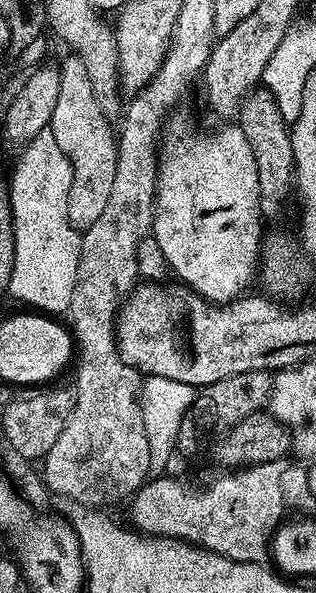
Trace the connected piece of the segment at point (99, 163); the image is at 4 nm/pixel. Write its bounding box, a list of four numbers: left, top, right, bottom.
[50,57,118,229]

